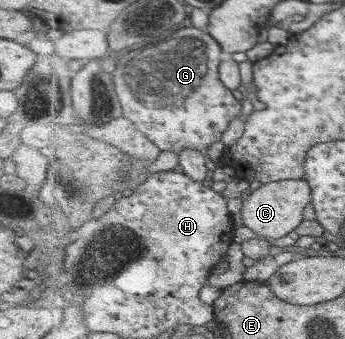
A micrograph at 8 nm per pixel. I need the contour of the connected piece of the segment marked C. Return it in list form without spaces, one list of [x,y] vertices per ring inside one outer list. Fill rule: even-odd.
[[[306,179],[282,180],[262,184],[252,193],[244,195],[242,207],[242,222],[244,227],[250,228],[255,236],[266,238],[282,238],[290,232],[295,232],[304,222],[304,210],[313,202],[312,187]]]

